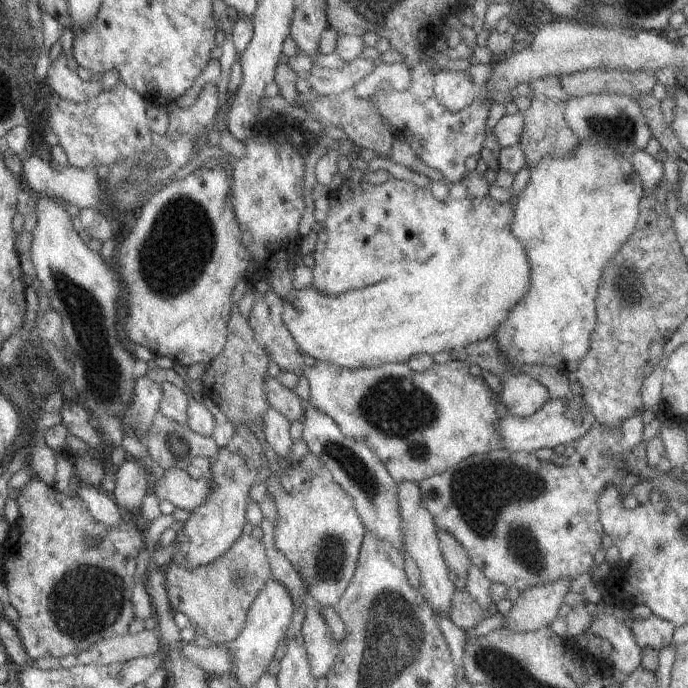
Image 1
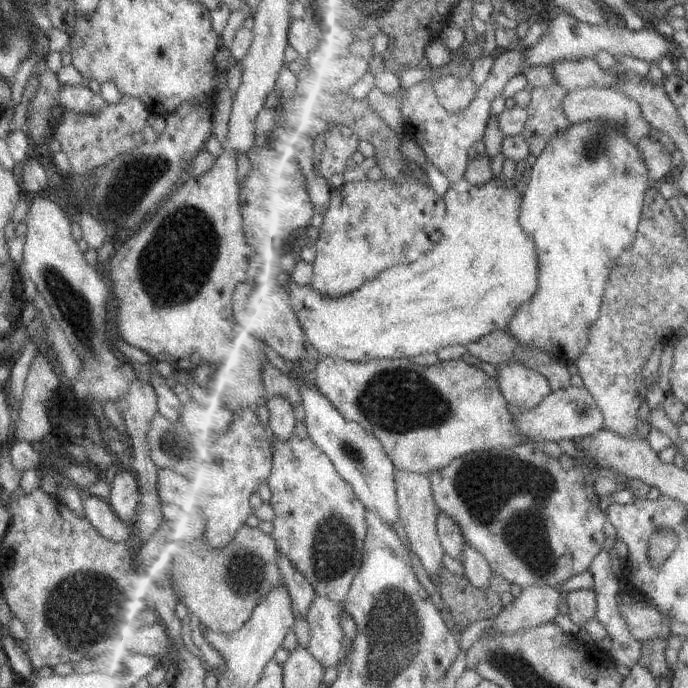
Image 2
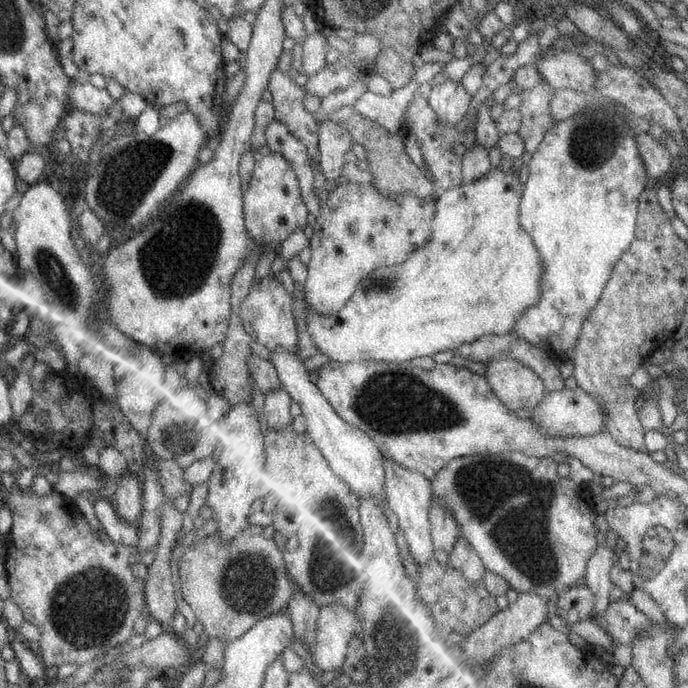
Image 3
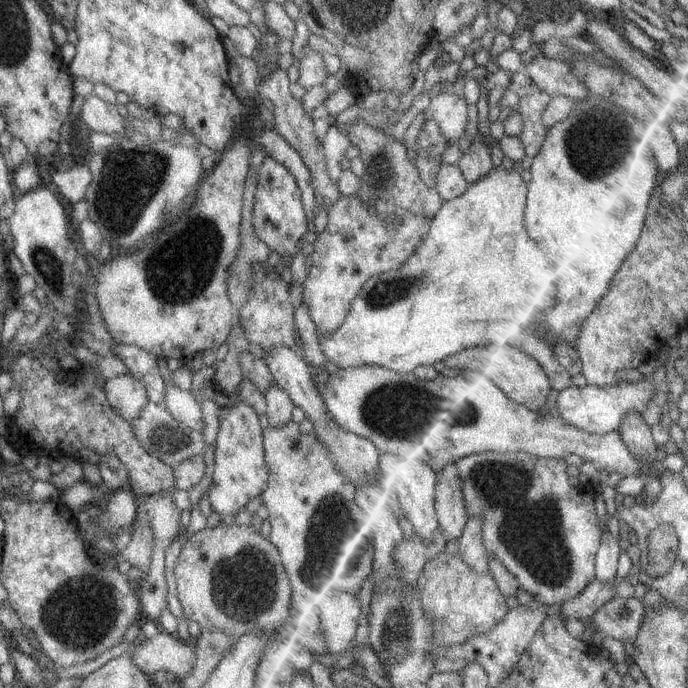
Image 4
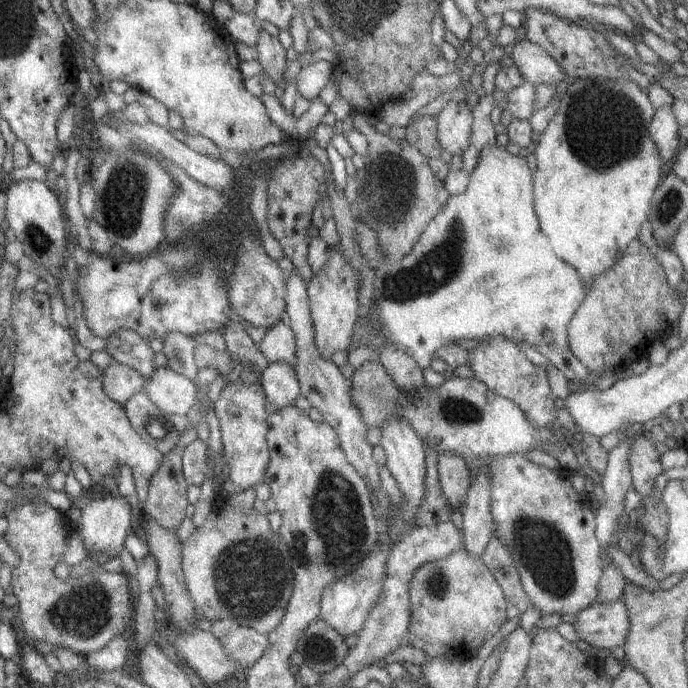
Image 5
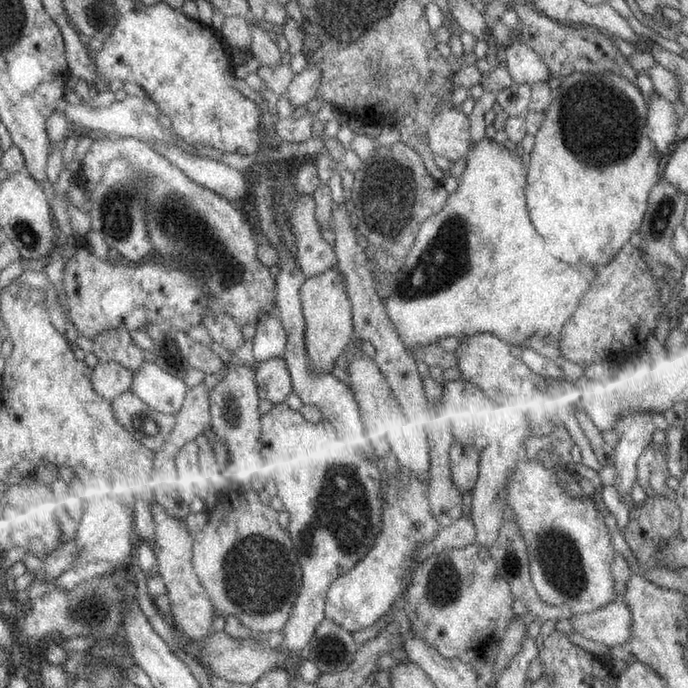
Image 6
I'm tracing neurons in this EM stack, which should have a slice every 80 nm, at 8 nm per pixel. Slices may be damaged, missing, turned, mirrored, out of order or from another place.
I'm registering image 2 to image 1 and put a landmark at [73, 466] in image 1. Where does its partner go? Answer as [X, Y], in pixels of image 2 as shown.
[71, 472]

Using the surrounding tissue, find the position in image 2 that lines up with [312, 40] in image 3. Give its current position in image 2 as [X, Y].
[316, 50]

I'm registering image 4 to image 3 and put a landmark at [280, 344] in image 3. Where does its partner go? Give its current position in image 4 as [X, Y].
[280, 352]

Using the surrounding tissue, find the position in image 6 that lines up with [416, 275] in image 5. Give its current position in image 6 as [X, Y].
[409, 277]

